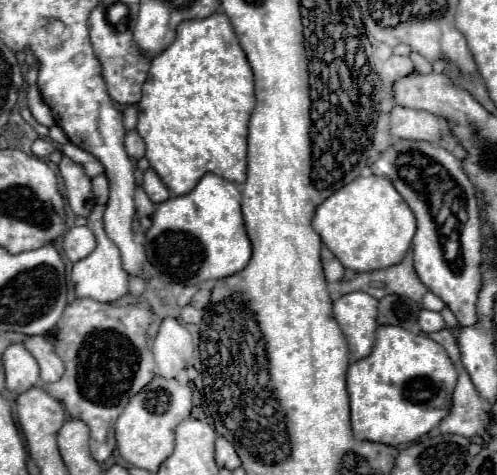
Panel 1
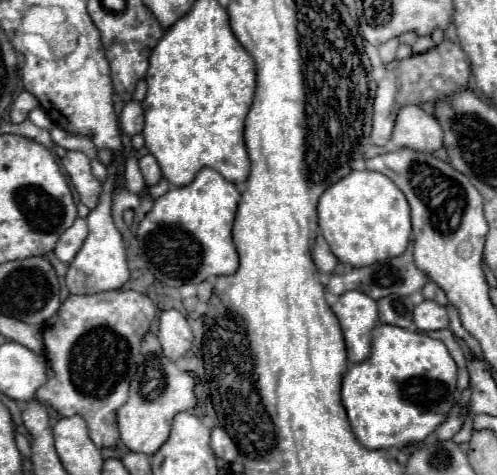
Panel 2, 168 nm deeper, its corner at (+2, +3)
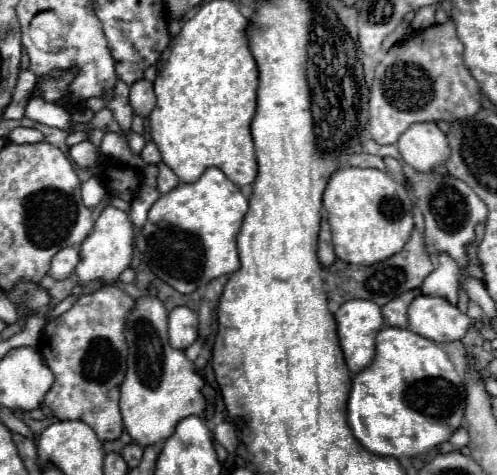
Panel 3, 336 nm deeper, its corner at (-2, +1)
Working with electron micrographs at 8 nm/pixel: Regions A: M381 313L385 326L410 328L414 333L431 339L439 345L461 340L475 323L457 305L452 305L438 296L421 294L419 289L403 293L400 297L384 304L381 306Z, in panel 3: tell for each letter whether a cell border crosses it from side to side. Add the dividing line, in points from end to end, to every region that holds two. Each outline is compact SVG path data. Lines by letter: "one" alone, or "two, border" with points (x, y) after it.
A: two, border (420, 293), (409, 303), (406, 309), (408, 327)

